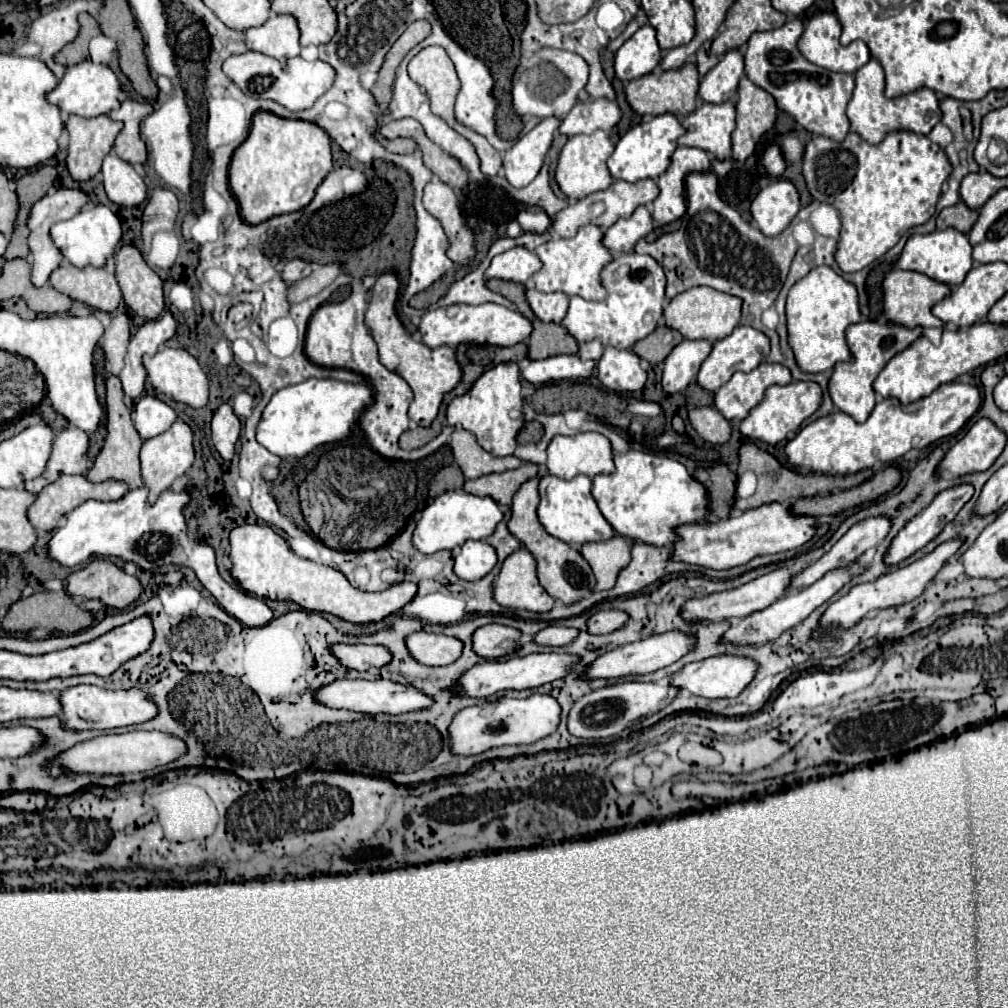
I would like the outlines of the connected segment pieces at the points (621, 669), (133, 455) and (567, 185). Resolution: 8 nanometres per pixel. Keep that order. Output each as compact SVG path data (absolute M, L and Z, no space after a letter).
M671 630L671 632L663 632L663 634L653 634L645 640L615 648L607 654L603 654L601 658L597 658L587 676L589 678L621 678L621 676L629 676L629 674L649 674L655 672L659 668L665 668L673 662L677 662L679 658L683 658L685 654L689 654L695 648L695 634L687 634L681 630Z
M109 376L107 382L107 436L105 444L95 458L95 466L87 472L87 480L91 482L103 482L103 480L123 480L129 488L143 486L141 482L141 470L139 470L139 450L143 440L139 438L133 422L131 422L131 410L123 402L123 388L117 376Z
M597 130L593 134L571 136L559 154L559 164L555 170L555 180L561 192L573 202L573 200L581 200L587 194L607 188L613 182L613 176L609 174L607 164L605 164L611 152L613 152L613 144L603 130Z

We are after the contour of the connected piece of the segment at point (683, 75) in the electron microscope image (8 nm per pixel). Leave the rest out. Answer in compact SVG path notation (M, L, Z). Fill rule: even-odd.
M687 62L679 70L667 70L661 72L659 76L647 74L643 78L631 80L625 88L627 92L627 102L633 108L633 112L645 116L659 116L659 114L675 114L675 116L687 116L697 108L697 88L699 88L699 74L695 64Z

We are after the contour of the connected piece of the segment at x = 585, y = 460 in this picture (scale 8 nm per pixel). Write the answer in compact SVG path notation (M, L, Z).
M581 432L575 436L555 436L547 446L545 466L551 476L563 478L563 480L571 480L573 476L579 476L579 474L585 474L585 476L611 474L615 470L611 444L603 434L597 434L597 432Z

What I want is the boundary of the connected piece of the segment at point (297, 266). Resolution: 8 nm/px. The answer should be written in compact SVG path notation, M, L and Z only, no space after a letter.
M289 260L289 262L285 262L285 266L283 266L283 270L281 270L281 278L283 278L287 284L295 284L295 282L303 280L309 272L311 272L311 264L309 264L309 262Z

